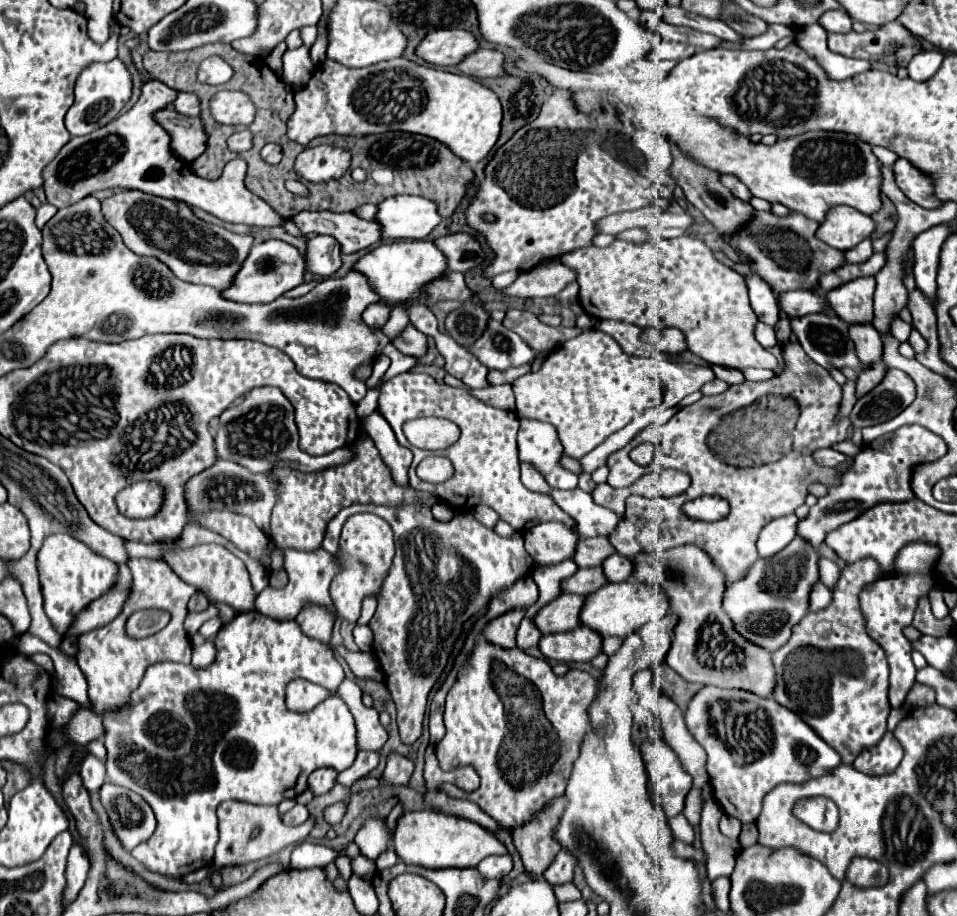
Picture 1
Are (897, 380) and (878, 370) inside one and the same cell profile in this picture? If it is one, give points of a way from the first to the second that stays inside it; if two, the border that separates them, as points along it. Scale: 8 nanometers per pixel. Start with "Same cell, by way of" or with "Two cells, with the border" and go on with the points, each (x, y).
Two cells, with the border (857, 398), (865, 396), (870, 390), (873, 390), (880, 384), (882, 378), (886, 375), (887, 367)

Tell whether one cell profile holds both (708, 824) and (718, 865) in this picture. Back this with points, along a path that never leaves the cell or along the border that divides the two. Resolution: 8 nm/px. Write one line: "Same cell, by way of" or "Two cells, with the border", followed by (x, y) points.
Same cell, by way of (710, 845)

